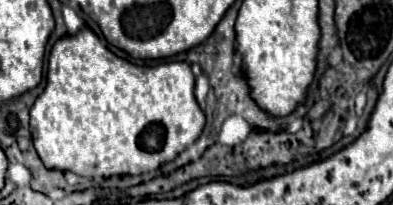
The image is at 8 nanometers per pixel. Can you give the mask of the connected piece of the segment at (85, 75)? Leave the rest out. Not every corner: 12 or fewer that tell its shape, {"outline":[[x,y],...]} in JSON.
{"outline":[[84,28],[50,52],[46,168],[156,172],[204,128],[186,62],[136,66]]}

